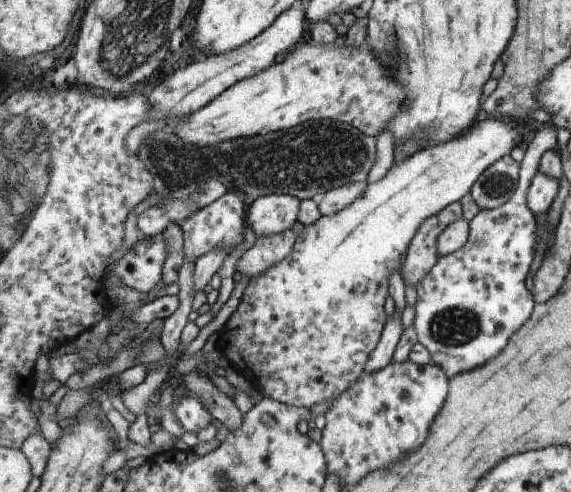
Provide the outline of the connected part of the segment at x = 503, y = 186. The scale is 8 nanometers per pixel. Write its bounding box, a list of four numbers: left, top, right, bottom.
[471,155,522,211]

